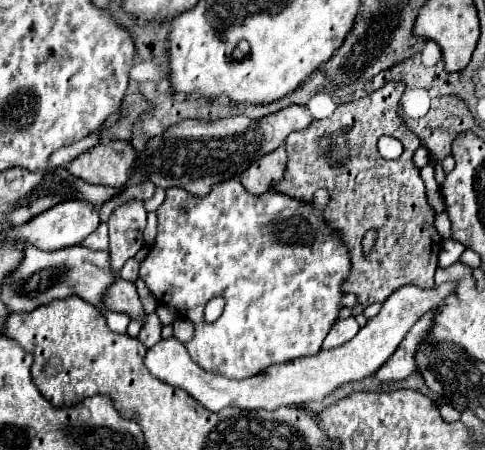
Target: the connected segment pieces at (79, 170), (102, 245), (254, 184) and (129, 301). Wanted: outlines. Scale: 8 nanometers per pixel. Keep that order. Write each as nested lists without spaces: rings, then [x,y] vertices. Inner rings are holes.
[[[112,141],[78,155],[68,165],[68,171],[86,183],[122,189],[130,179],[134,161],[136,151],[128,141]]]
[[[100,223],[98,229],[82,241],[82,245],[90,249],[108,249],[108,225]]]
[[[278,147],[272,153],[262,155],[256,159],[240,177],[240,183],[250,195],[264,195],[266,191],[274,189],[276,183],[282,181],[286,171],[288,155],[284,147]]]
[[[120,277],[116,279],[116,283],[106,293],[106,307],[110,311],[118,311],[118,313],[130,315],[132,321],[144,323],[144,319],[146,319],[146,313],[142,309],[138,293],[136,293],[136,285],[130,283],[130,281],[124,281]]]

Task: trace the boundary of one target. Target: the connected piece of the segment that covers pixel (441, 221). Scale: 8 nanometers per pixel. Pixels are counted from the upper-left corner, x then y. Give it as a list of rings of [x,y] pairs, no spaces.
[[[440,213],[440,215],[436,217],[436,231],[438,231],[438,235],[440,235],[444,241],[452,239],[452,233],[450,233],[450,219],[448,219],[446,213]]]

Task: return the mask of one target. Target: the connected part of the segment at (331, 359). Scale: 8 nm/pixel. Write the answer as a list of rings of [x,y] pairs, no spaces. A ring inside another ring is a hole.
[[[454,281],[442,283],[434,289],[420,289],[416,285],[404,285],[404,287],[396,289],[382,303],[380,313],[376,317],[368,319],[366,327],[362,327],[358,331],[358,335],[354,339],[350,339],[348,343],[334,347],[330,351],[322,349],[320,353],[316,353],[312,357],[302,357],[302,359],[294,359],[290,363],[272,365],[266,371],[252,375],[248,379],[226,379],[226,375],[218,375],[216,371],[214,373],[204,371],[186,355],[186,347],[174,337],[162,339],[154,347],[150,347],[144,357],[144,365],[148,367],[148,371],[156,379],[186,391],[198,403],[202,403],[208,411],[220,411],[230,405],[234,405],[238,409],[266,409],[266,411],[274,411],[282,405],[304,405],[314,399],[324,399],[336,387],[340,387],[344,383],[360,381],[368,375],[374,375],[376,369],[382,367],[388,361],[388,357],[396,351],[396,347],[402,343],[402,339],[406,337],[410,327],[424,313],[442,305],[442,301],[450,293],[456,291],[456,285],[458,283],[454,283]]]

